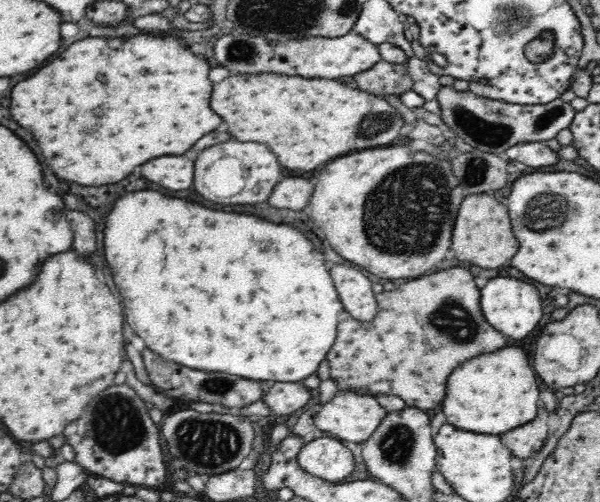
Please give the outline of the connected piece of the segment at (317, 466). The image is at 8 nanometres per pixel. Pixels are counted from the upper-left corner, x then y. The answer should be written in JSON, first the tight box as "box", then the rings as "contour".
{"box":[298,438,356,484],"contour":[[[316,438],[298,452],[298,465],[310,475],[332,484],[356,468],[354,456],[338,438]]]}

